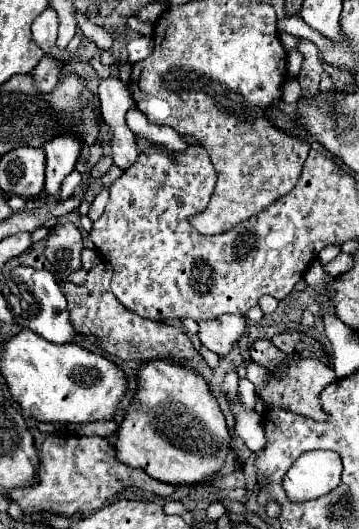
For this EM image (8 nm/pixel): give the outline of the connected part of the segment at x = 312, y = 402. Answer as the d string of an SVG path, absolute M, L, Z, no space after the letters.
M299 358L297 362L293 362L289 368L285 368L283 376L275 376L271 374L271 382L259 392L259 396L265 400L267 406L275 404L275 406L289 406L291 410L303 414L303 416L311 416L313 420L321 420L323 418L323 408L319 406L317 394L329 386L335 380L335 372L333 368L325 366L319 360L311 360L311 358Z

